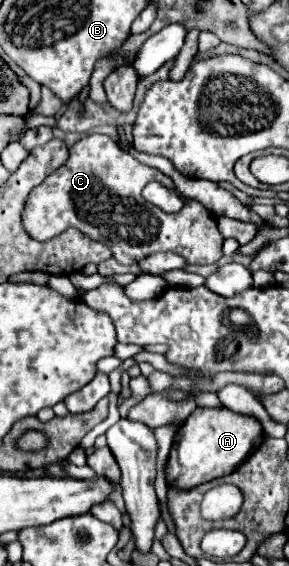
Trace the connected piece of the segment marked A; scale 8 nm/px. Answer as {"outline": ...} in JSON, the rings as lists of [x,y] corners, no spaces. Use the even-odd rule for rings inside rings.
{"outline":[[[196,407],[196,411],[182,423],[174,439],[166,465],[166,481],[168,485],[180,485],[180,489],[190,489],[204,481],[224,477],[232,473],[238,465],[242,465],[246,457],[262,445],[262,437],[264,429],[260,421],[252,415],[234,413],[226,407]]]}

